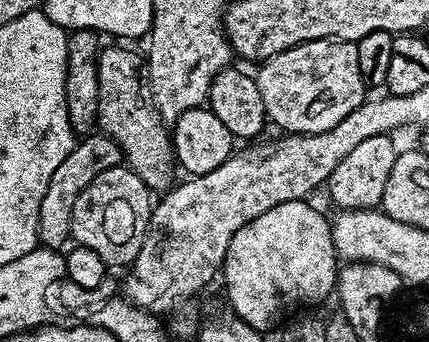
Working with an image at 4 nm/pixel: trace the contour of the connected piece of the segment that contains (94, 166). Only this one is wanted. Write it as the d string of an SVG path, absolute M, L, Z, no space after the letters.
M101 131L91 132L75 144L68 159L64 159L64 163L56 167L52 179L48 179L48 191L44 191L38 220L38 236L45 248L61 250L71 240L72 203L76 203L80 191L84 191L84 187L88 187L88 183L92 183L92 179L96 179L100 171L108 171L108 167L116 167L120 164L123 164L120 147Z

